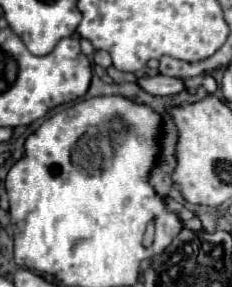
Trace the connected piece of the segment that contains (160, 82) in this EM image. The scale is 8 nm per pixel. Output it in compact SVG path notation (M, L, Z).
M153 75L147 79L141 77L137 79L137 85L151 95L175 95L183 91L183 81L175 77L167 77L167 75Z

